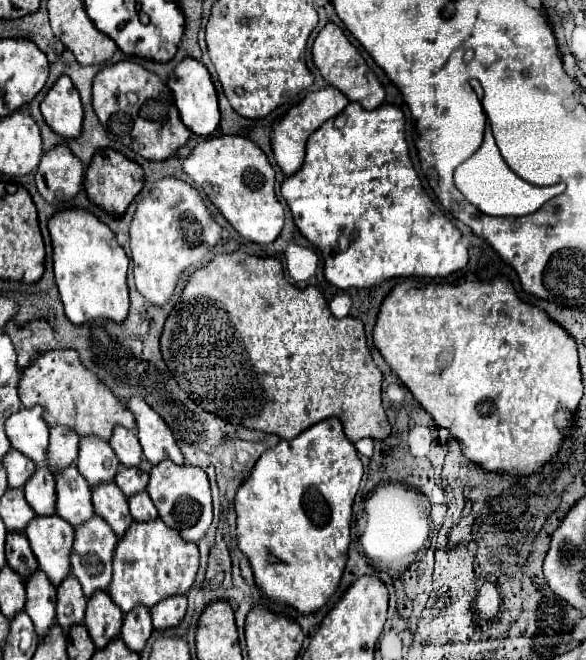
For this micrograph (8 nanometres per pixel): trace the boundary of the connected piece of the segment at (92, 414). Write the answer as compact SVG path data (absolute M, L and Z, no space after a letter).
M56 350L38 356L20 376L20 400L26 408L42 406L48 426L66 426L78 436L96 436L110 440L116 426L136 430L132 412L92 374L86 370L74 350Z

